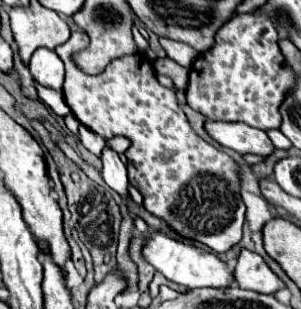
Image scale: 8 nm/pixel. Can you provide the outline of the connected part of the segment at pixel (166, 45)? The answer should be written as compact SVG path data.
M160 39L162 41L162 47L168 57L172 57L176 63L180 63L182 67L190 67L194 57L198 57L198 51L194 51L192 47L184 45L184 43L178 43L178 41L168 41L168 39Z

